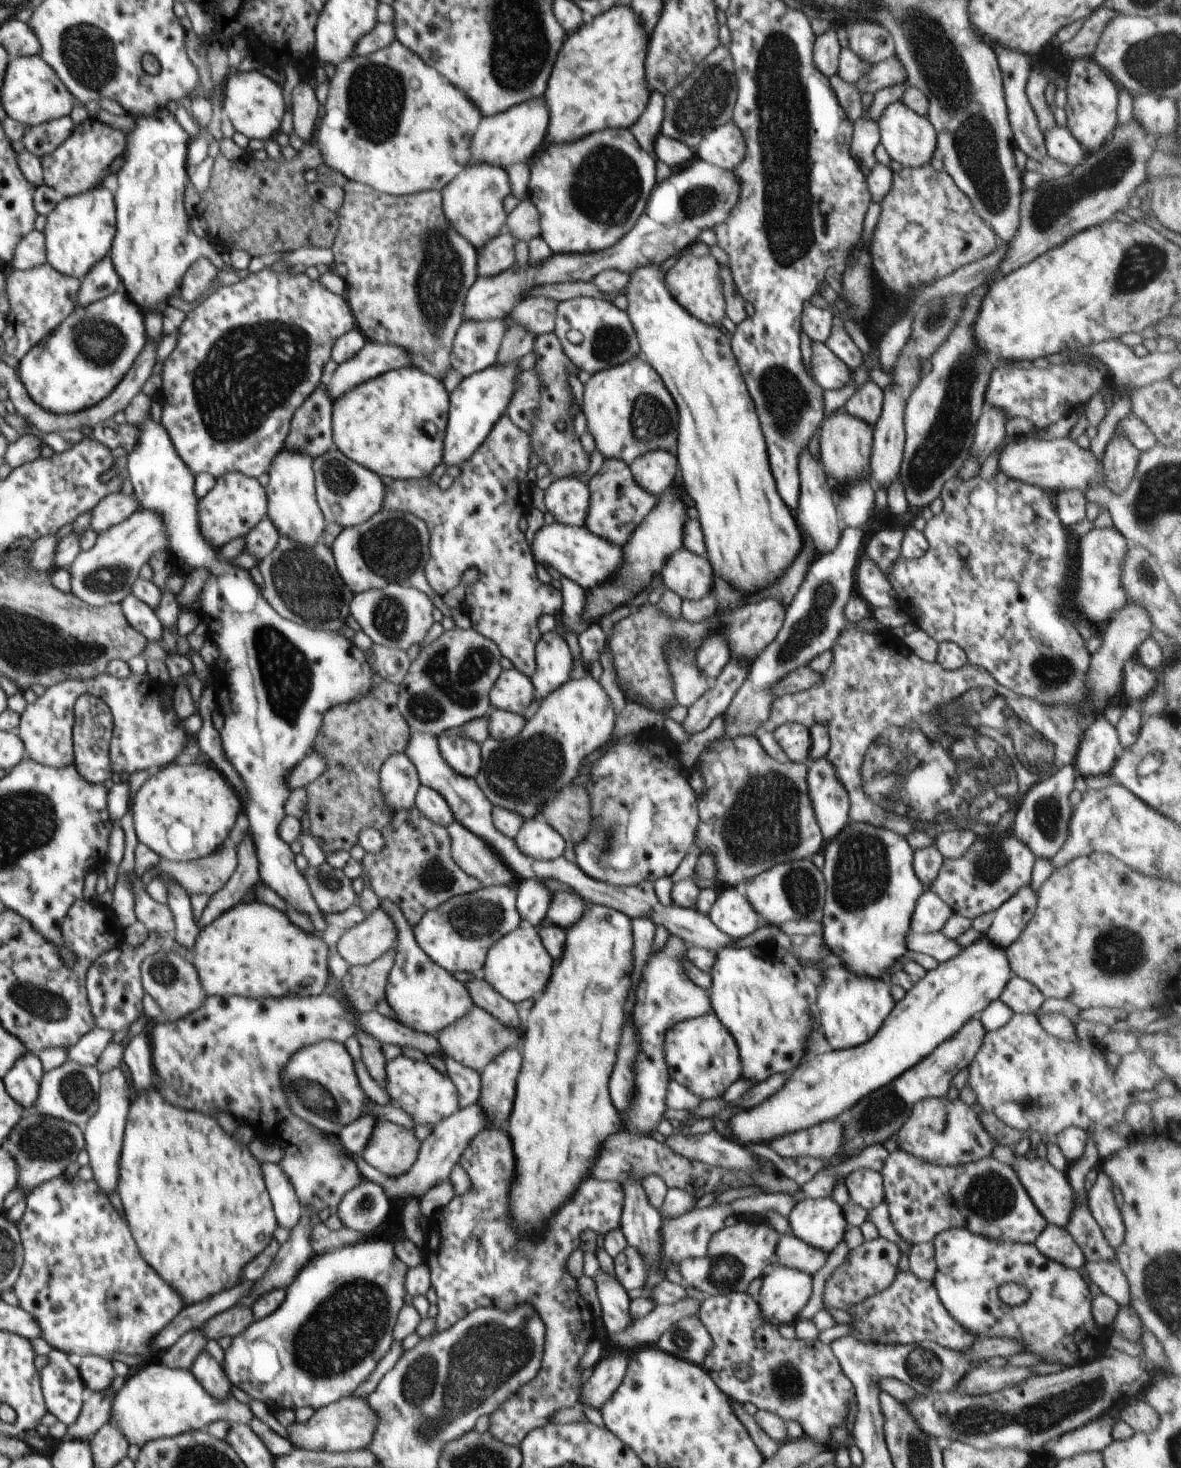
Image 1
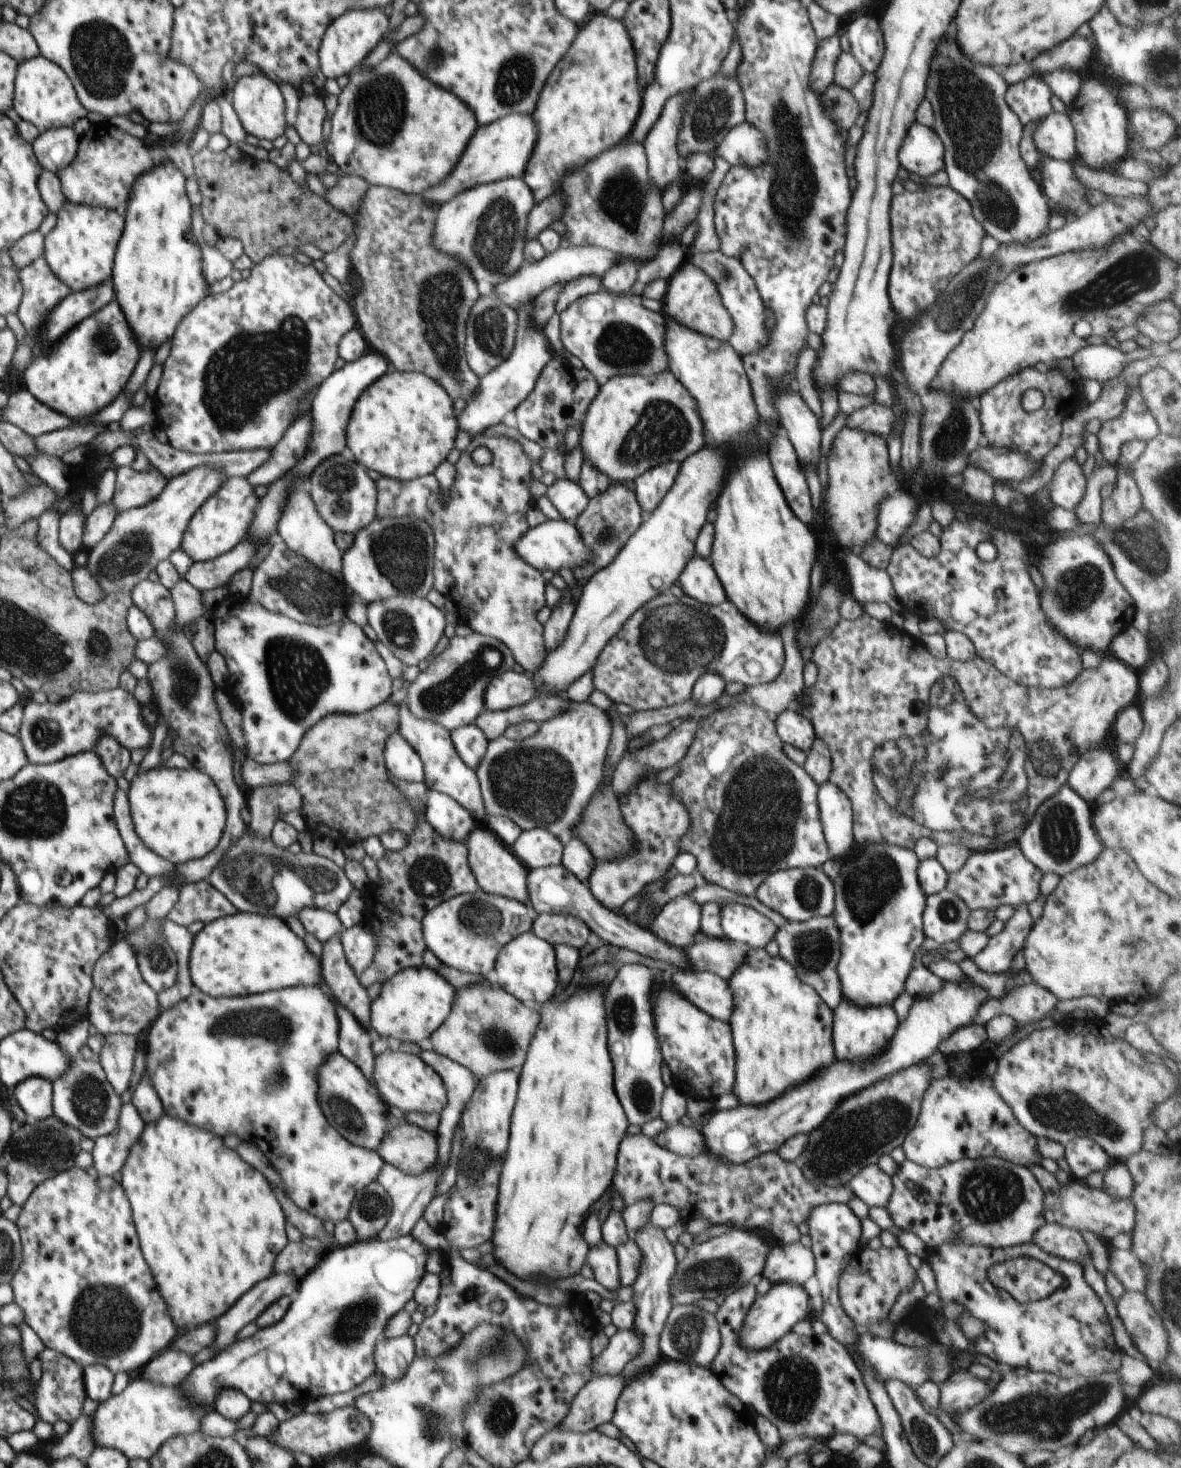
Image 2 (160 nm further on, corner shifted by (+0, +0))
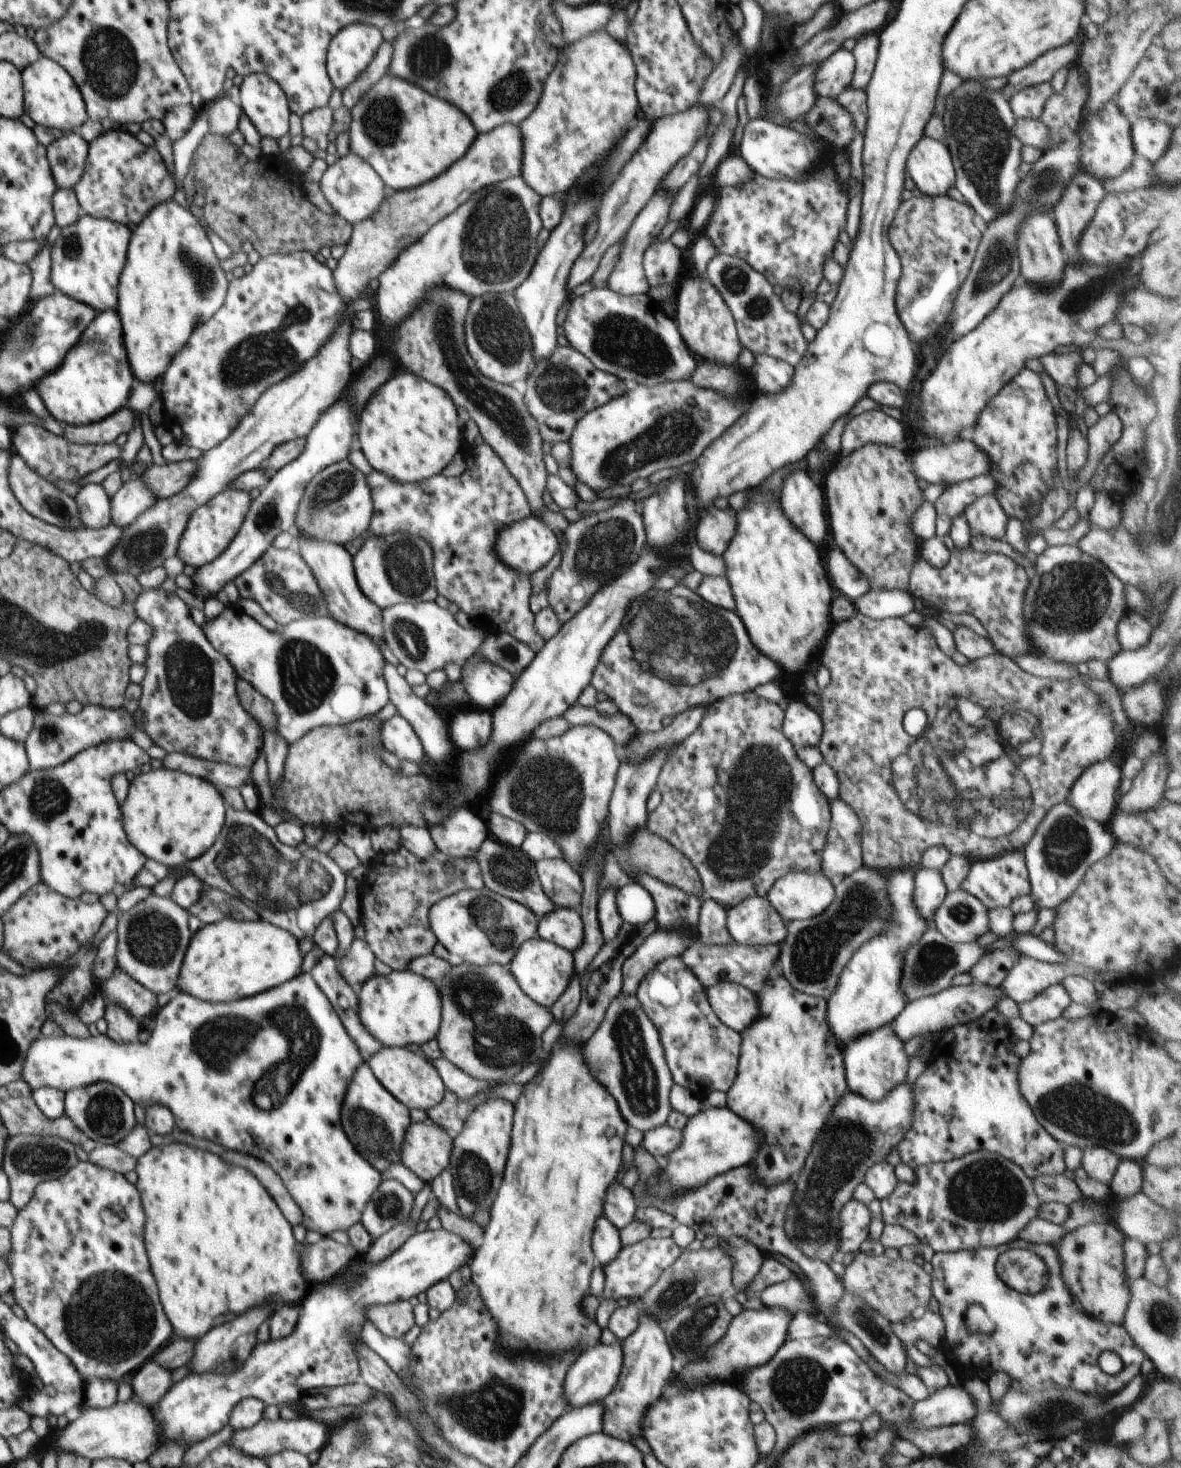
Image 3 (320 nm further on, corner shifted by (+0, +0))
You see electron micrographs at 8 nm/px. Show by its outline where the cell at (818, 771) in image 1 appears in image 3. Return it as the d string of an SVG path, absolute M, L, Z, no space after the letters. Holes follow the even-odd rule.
M840 798L829 803L831 824L822 852L821 873L828 879L848 877L863 866L862 824L856 812Z

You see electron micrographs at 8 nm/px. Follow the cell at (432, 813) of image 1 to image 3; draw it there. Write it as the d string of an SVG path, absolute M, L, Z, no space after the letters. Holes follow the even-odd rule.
M466 808L452 810L444 822L429 828L437 850L452 858L473 858L478 848L489 838L486 821Z

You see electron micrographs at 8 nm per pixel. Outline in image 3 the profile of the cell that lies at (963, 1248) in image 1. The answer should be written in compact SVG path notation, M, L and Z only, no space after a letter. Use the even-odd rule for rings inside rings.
M1017 1237L1012 1242L998 1247L980 1247L978 1250L960 1250L957 1252L938 1252L931 1261L933 1272L931 1274L932 1295L940 1305L941 1316L945 1325L944 1338L948 1350L958 1356L958 1361L963 1372L968 1375L976 1374L987 1378L994 1372L1006 1372L1012 1380L1012 1388L1022 1392L1041 1392L1055 1388L1072 1388L1078 1392L1094 1394L1094 1396L1114 1395L1140 1376L1140 1364L1145 1355L1122 1325L1104 1324L1090 1314L1086 1314L1080 1304L1070 1294L1068 1286L1064 1284L1060 1258L1052 1246L1046 1244L1028 1243ZM1011 1249L1027 1249L1040 1256L1048 1268L1048 1284L1036 1296L1024 1296L1020 1292L1006 1286L996 1274L996 1260L998 1256ZM970 1304L978 1304L984 1308L990 1320L995 1324L992 1334L970 1334L966 1330L966 1308ZM1103 1352L1114 1352L1122 1361L1122 1370L1114 1376L1102 1372L1098 1365L1098 1358Z

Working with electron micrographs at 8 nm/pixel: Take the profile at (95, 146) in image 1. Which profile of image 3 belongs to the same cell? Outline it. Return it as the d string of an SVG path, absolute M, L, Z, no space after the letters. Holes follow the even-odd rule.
M121 129L104 132L88 144L84 172L73 190L83 214L108 218L134 229L154 206L173 198L176 184L156 148L144 146L134 135Z

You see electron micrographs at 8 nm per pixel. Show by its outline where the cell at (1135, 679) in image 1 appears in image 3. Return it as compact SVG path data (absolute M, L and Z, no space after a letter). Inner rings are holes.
M1129 610L1117 626L1117 638L1122 651L1140 651L1150 640L1153 626L1136 612Z

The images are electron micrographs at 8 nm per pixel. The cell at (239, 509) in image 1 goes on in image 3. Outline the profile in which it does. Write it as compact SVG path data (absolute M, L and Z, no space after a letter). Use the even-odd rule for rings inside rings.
M228 489L220 492L210 502L200 506L188 520L184 533L179 541L177 556L187 566L202 568L210 564L228 549L236 534L240 531L247 513L250 511L252 498L249 493L242 490Z

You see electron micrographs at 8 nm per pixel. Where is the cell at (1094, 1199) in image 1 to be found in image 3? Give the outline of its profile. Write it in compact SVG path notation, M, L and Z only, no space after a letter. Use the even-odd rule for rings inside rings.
M1120 1160L1109 1190L1113 1198L1126 1198L1141 1193L1142 1189L1142 1163L1134 1160Z

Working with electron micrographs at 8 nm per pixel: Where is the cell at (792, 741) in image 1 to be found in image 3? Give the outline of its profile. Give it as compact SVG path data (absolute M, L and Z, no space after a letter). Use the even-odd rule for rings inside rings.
M791 700L784 710L782 732L796 749L817 746L823 734L822 719L818 712L808 708L804 702Z

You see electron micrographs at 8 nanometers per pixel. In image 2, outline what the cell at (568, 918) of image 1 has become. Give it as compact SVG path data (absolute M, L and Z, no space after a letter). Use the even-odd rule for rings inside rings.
M572 914L540 916L533 921L531 931L550 945L566 944L580 949L588 944L590 930L586 924Z

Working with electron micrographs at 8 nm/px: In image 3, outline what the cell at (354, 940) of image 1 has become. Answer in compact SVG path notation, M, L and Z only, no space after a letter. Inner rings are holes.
M355 937L348 952L337 960L338 972L350 986L357 989L375 975L374 962L376 956L368 942Z

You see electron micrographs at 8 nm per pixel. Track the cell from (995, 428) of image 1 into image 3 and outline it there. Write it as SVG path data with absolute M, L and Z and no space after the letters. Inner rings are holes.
M994 493L980 496L964 513L970 525L971 536L986 536L1003 541L1008 518Z

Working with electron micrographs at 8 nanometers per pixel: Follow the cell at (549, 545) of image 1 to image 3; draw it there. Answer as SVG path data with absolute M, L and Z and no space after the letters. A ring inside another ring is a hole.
M534 515L504 526L496 538L498 558L512 570L532 575L557 553L556 534Z

